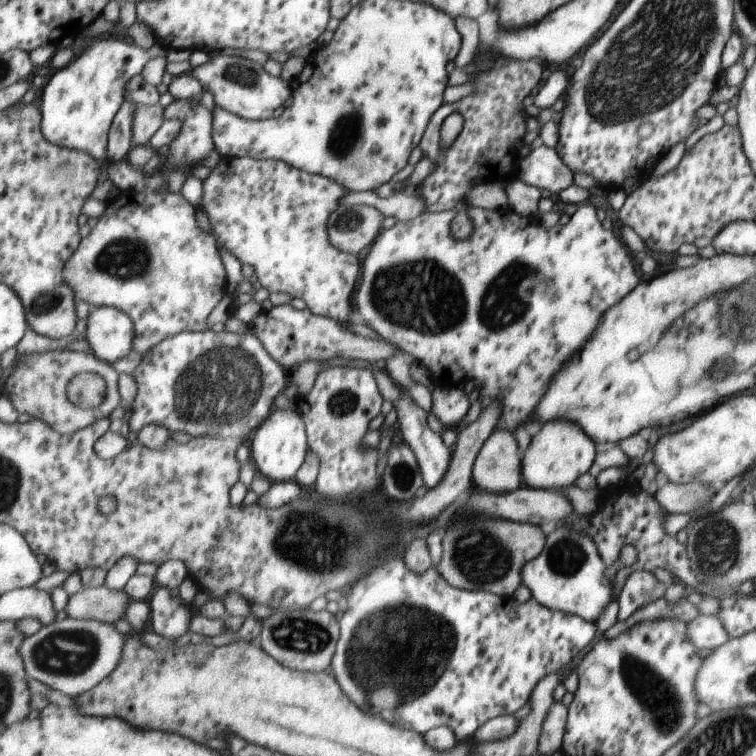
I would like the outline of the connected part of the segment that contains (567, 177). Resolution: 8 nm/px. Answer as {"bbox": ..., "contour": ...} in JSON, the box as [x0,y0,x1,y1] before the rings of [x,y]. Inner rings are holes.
{"bbox":[516,144,573,194],"contour":[[[543,144],[531,148],[527,156],[520,158],[516,179],[539,190],[547,190],[550,194],[558,194],[573,182],[570,167],[554,148]]]}

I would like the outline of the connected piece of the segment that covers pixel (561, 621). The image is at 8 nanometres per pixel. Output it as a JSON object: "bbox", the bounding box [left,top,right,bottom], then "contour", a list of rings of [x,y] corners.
{"bbox":[328,553,597,738],"contour":[[[398,553],[397,556],[387,556],[387,560],[383,560],[383,564],[371,568],[367,576],[361,576],[361,580],[353,584],[353,588],[347,596],[347,610],[338,620],[338,625],[339,636],[329,662],[328,671],[339,682],[339,686],[347,692],[349,700],[353,700],[363,710],[367,706],[371,706],[371,710],[369,710],[371,714],[379,714],[383,720],[387,718],[387,722],[399,724],[401,728],[415,728],[415,732],[425,734],[429,728],[449,726],[449,728],[453,728],[455,736],[459,736],[459,738],[469,738],[471,732],[475,732],[483,722],[487,722],[495,716],[512,715],[515,710],[519,710],[529,700],[535,684],[544,676],[565,668],[565,664],[573,658],[573,654],[577,654],[583,646],[589,644],[589,640],[593,638],[593,634],[597,630],[595,623],[585,622],[578,616],[571,616],[564,612],[555,612],[555,610],[545,608],[542,604],[537,604],[531,598],[525,601],[523,605],[518,605],[512,597],[506,598],[485,591],[453,588],[447,584],[447,581],[443,580],[442,576],[439,576],[435,566],[427,568],[423,574],[415,574],[407,568],[402,560],[402,555]]]}

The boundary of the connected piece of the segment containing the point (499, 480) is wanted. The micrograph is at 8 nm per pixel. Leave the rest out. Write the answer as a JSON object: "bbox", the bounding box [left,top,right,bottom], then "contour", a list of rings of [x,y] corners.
{"bbox":[470,430,521,495],"contour":[[[495,430],[475,455],[470,478],[479,489],[487,490],[487,494],[505,495],[501,492],[515,491],[515,488],[519,486],[521,478],[519,478],[519,458],[517,458],[515,440],[517,438],[513,438],[513,434],[509,430]]]}

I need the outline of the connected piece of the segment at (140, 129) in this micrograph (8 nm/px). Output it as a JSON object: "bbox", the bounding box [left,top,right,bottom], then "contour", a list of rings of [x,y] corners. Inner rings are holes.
{"bbox":[133,104,165,146],"contour":[[[161,104],[137,106],[135,122],[133,122],[133,144],[134,146],[147,146],[153,140],[156,132],[165,122],[165,108]]]}

